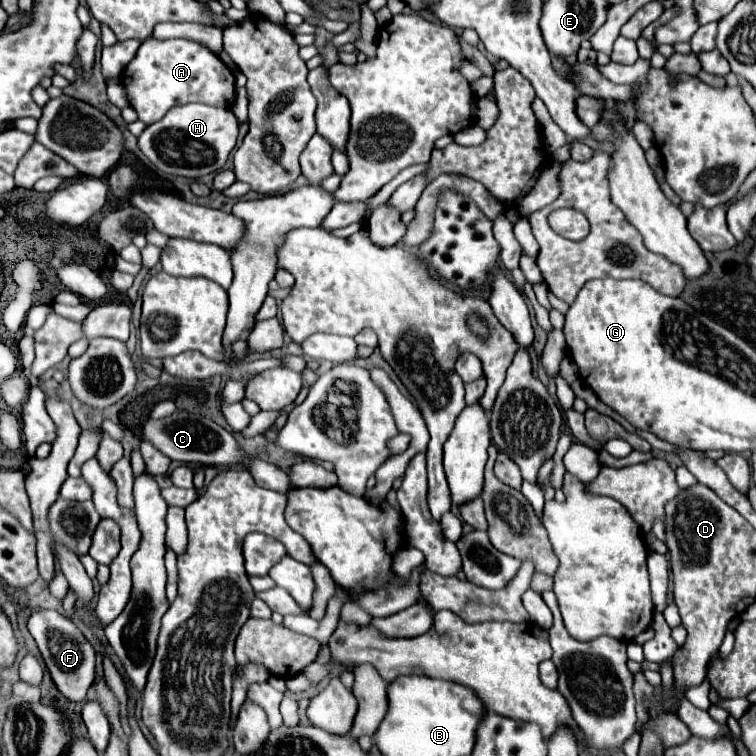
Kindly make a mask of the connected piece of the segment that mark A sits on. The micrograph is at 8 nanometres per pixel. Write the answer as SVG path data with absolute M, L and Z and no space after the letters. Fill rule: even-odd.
M147 39L125 67L121 81L127 89L129 105L145 125L159 121L175 105L197 101L231 109L235 103L235 77L231 69L215 53L205 49L205 45L189 39Z

